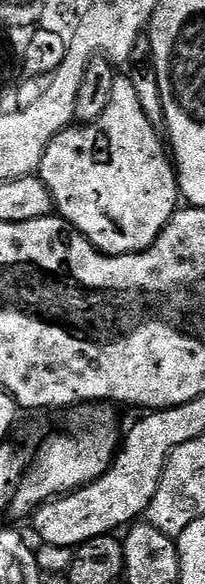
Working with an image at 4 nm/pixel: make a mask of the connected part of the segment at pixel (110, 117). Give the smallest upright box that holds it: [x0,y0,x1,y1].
[39,75,179,257]

